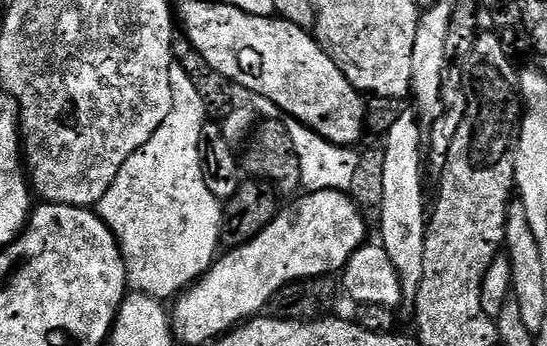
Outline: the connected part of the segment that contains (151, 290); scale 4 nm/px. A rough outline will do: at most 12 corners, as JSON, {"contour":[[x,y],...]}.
{"contour":[[178,63],[165,123],[97,212],[134,292],[171,299],[217,260],[209,110]]}

